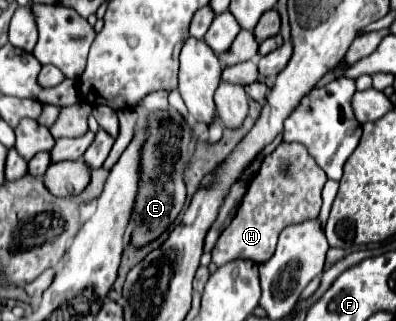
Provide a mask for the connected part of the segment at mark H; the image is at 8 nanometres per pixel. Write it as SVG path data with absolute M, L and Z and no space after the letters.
M281 143L271 155L263 159L261 169L249 183L237 215L219 235L219 241L213 247L213 263L221 267L235 259L249 259L253 263L269 261L269 257L275 253L277 237L285 227L309 221L319 215L321 189L325 181L327 175L315 165L303 145Z

